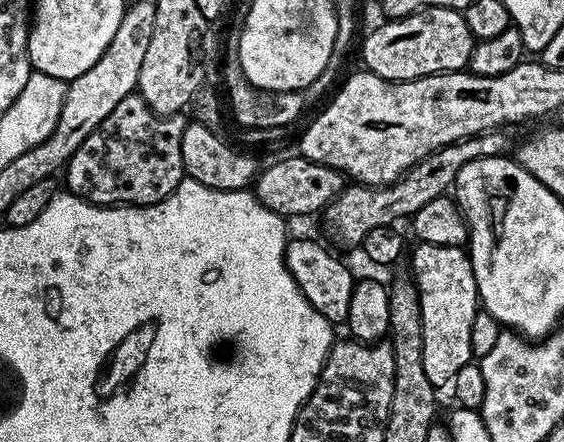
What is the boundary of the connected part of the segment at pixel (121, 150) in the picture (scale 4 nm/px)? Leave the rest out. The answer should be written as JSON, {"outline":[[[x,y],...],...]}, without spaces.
{"outline":[[[134,91],[127,95],[115,106],[115,111],[79,143],[75,155],[63,170],[65,177],[64,188],[92,205],[154,205],[179,187],[179,183],[186,178],[183,167],[183,131],[187,124],[186,118],[181,115],[163,117],[161,114],[151,111],[151,107]]]}

